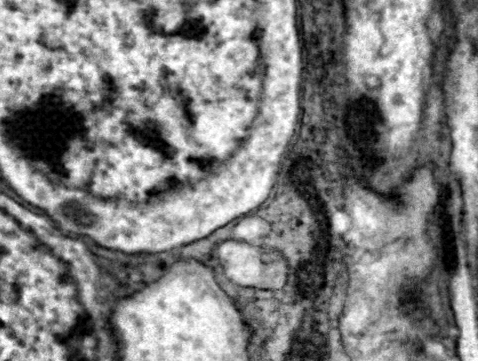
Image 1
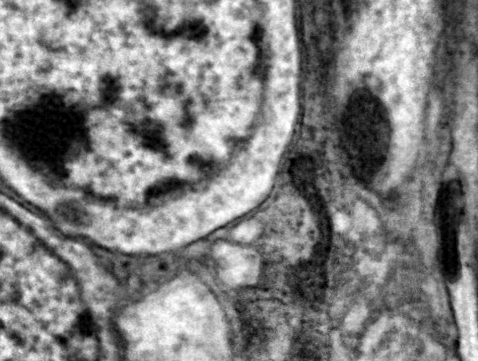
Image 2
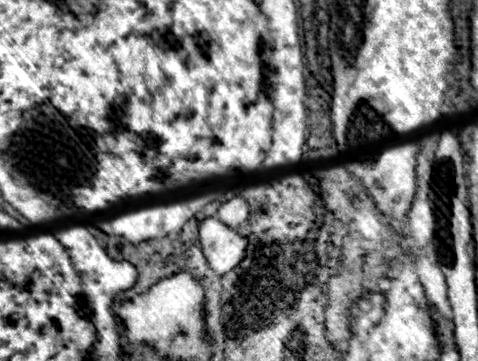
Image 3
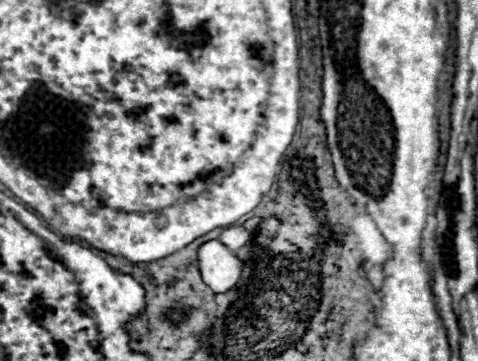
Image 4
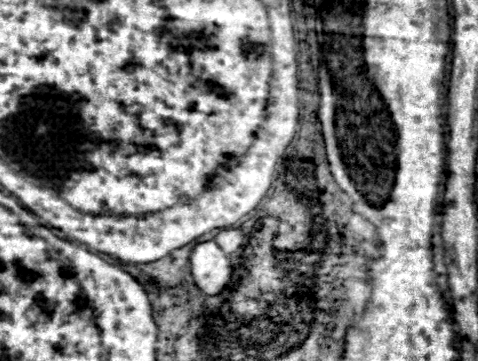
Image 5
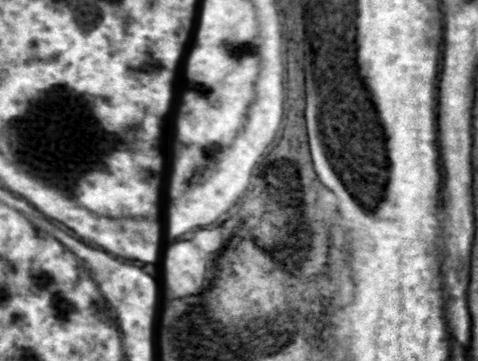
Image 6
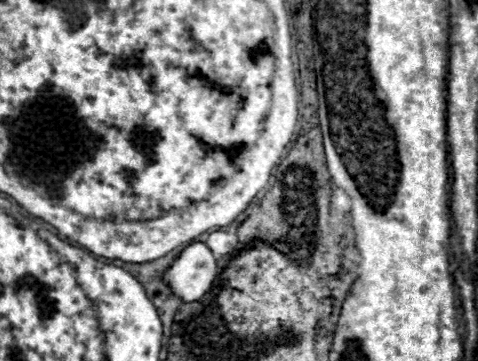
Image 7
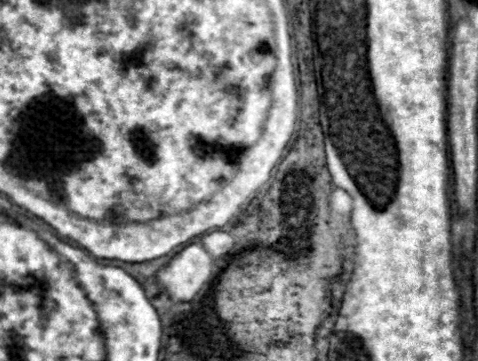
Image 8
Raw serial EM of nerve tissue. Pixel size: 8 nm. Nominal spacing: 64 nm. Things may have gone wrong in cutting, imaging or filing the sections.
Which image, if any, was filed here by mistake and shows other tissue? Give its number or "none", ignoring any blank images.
none

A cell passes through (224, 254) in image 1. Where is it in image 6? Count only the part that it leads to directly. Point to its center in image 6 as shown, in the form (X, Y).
(183, 267)

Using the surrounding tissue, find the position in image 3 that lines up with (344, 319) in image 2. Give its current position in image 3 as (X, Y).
(337, 297)

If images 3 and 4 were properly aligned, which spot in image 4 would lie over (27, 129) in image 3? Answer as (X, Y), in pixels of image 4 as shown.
(21, 110)

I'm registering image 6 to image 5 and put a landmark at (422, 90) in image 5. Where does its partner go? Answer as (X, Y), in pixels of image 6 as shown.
(413, 89)

